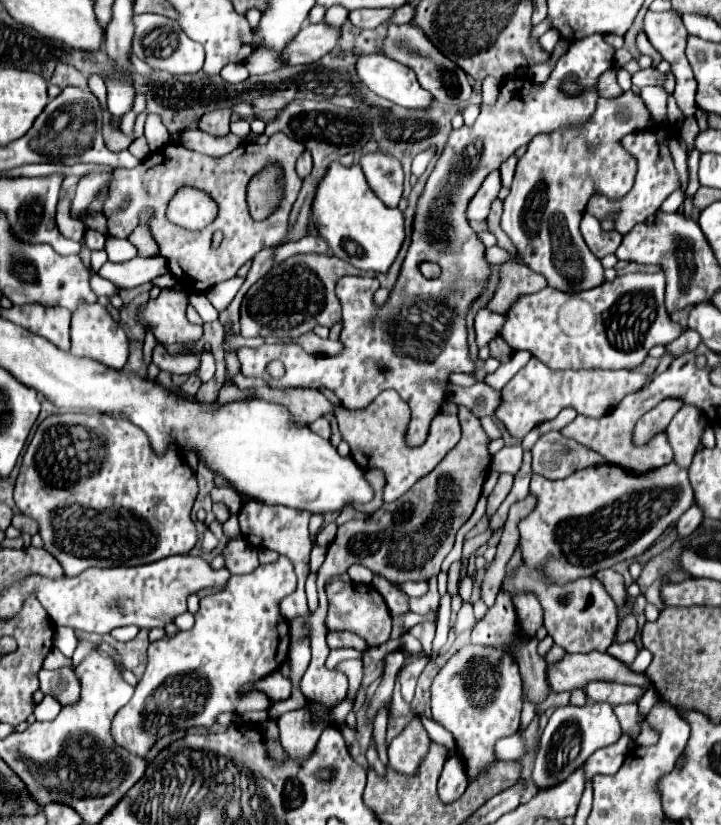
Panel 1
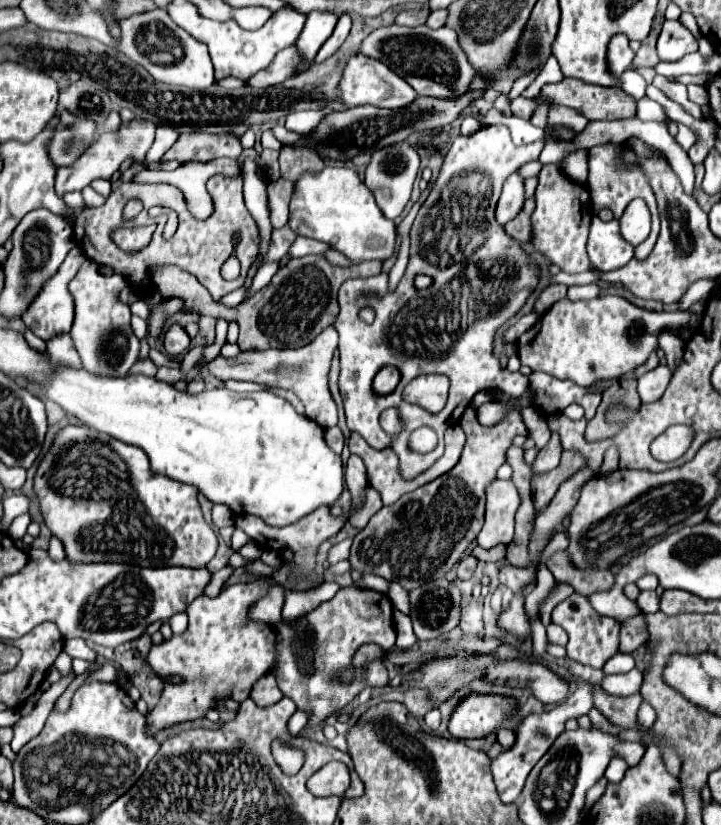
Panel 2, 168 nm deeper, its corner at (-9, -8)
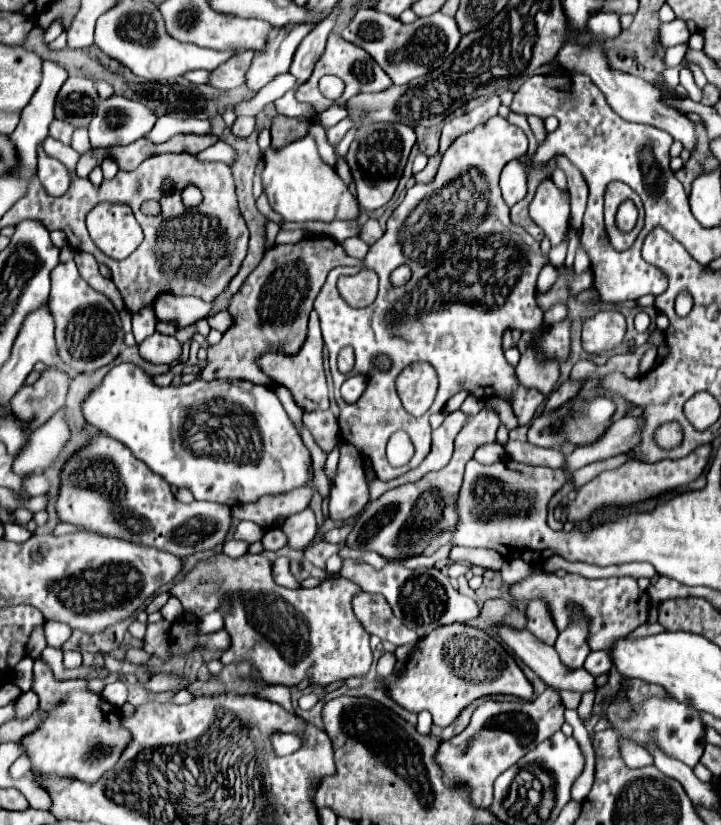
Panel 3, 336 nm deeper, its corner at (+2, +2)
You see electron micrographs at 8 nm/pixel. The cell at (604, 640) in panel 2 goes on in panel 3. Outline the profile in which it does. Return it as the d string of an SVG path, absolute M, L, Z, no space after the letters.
M570 604L570 624L564 628L558 638L556 638L556 652L560 654L560 660L568 668L582 668L586 656L590 654L588 646L588 630L590 630L590 620L586 618L584 610L578 604Z

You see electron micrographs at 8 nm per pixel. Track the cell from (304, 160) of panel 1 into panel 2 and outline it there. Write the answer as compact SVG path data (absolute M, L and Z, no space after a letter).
M283 146L279 156L279 166L281 166L281 176L289 182L295 182L305 170L317 172L325 168L325 162L319 158L315 150L301 146Z

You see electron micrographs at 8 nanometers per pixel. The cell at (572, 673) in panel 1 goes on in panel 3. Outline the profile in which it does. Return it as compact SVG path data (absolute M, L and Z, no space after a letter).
M450 624L436 628L422 640L420 650L406 662L406 670L388 684L388 692L400 706L412 712L428 710L434 724L448 726L464 706L480 696L512 694L530 700L534 686L496 636L472 626Z

